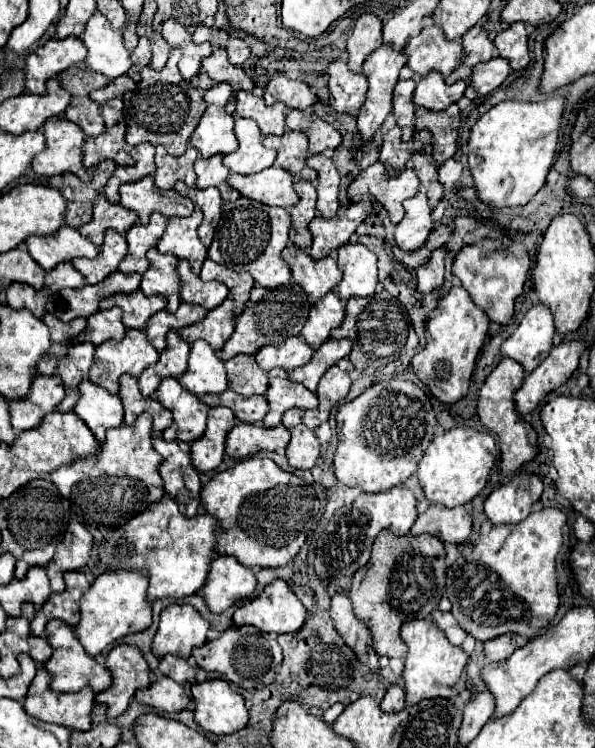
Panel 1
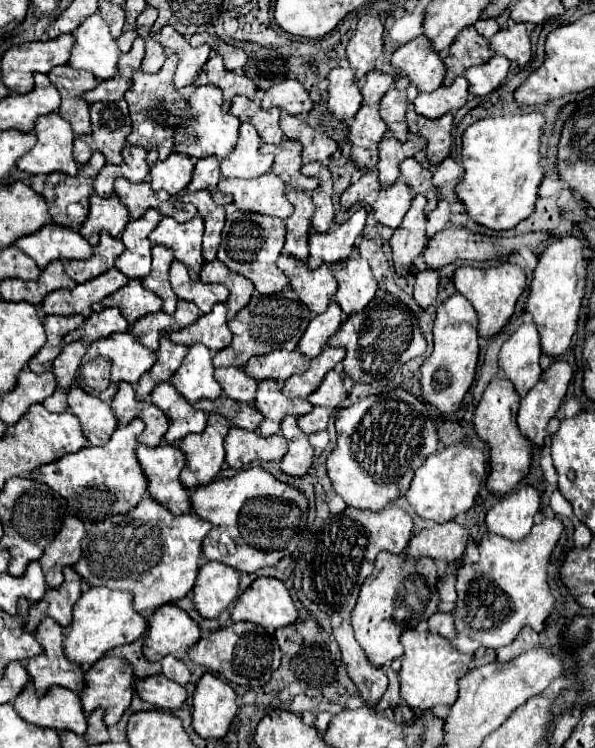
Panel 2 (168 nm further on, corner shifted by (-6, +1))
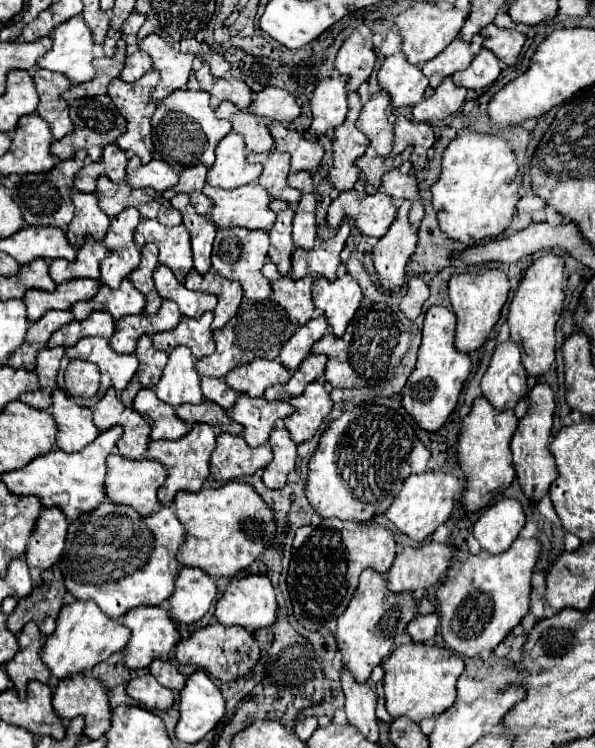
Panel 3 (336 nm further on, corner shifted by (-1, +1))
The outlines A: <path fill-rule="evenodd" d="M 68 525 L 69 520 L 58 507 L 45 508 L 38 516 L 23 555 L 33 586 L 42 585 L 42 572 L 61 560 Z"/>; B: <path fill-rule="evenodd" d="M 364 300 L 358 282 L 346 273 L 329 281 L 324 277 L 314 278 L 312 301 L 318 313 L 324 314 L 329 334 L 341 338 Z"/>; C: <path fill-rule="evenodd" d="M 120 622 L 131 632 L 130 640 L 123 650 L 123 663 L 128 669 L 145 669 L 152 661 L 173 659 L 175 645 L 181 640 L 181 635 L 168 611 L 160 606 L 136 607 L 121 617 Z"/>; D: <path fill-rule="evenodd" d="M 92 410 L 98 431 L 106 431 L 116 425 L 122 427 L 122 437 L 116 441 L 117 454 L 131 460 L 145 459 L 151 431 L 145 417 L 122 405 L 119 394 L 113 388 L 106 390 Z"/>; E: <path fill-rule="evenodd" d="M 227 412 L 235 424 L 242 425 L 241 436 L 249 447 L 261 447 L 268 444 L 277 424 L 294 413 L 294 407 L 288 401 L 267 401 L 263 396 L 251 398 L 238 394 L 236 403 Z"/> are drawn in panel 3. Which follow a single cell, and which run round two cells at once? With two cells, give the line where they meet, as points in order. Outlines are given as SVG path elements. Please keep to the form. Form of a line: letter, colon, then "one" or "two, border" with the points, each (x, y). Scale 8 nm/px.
A: one
B: one
C: one
D: one
E: one

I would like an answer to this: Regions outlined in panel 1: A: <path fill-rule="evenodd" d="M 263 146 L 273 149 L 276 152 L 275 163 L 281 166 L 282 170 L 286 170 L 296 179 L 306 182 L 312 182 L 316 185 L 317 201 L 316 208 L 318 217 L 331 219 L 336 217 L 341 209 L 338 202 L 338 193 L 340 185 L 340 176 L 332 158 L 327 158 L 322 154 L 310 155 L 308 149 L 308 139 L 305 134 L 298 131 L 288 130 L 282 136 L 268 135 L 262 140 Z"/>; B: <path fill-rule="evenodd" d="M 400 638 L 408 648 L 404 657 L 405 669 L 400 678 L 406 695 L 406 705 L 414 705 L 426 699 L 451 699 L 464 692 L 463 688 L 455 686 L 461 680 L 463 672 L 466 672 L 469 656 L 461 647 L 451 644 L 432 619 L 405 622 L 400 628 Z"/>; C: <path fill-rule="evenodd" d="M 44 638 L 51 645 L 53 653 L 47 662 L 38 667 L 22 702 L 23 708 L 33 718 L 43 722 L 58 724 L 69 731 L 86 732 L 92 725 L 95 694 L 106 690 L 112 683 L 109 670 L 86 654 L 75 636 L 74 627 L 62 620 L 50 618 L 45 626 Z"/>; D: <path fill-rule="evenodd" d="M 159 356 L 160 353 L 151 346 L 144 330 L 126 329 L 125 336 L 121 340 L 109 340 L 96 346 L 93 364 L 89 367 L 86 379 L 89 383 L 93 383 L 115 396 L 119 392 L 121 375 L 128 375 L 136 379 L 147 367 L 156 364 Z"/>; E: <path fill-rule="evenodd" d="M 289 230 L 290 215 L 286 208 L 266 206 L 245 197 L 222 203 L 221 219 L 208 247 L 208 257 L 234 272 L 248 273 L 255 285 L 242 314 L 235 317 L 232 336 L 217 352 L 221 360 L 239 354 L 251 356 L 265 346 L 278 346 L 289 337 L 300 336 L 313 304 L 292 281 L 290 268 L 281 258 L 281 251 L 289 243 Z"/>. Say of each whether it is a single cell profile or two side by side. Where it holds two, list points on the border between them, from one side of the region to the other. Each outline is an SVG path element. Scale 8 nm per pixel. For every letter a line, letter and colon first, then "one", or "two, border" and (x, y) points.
A: two, border (309, 154), (305, 162), (316, 171), (316, 183)
B: one
C: two, border (41, 665), (49, 675), (48, 687), (50, 689), (69, 692), (89, 686), (95, 693)
D: one
E: two, border (291, 281), (274, 288), (255, 285)

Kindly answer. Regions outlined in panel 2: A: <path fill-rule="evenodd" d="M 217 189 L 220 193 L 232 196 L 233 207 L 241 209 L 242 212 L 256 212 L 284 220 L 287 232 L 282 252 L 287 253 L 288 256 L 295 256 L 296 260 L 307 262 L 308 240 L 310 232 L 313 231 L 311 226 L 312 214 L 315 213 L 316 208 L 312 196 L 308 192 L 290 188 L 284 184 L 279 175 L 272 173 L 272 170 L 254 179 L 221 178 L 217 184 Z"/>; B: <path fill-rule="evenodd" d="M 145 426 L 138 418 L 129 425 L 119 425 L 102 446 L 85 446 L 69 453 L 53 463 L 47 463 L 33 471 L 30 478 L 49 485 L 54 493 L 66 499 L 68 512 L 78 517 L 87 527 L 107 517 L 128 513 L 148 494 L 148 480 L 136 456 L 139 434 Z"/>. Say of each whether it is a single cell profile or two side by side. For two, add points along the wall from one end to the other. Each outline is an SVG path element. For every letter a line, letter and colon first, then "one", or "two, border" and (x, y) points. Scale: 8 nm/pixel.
A: two, border (290, 189), (286, 192), (286, 198), (294, 208), (285, 221)
B: one

